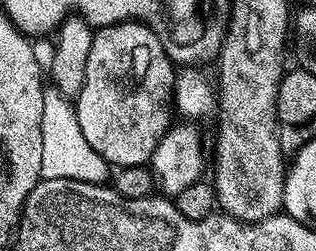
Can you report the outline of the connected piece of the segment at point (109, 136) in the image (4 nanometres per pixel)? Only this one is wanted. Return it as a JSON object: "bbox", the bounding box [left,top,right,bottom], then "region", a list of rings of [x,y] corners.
{"bbox":[74,23,176,167],"region":[[[146,23],[110,24],[108,28],[100,28],[92,35],[89,62],[85,62],[85,82],[74,105],[77,122],[81,122],[81,134],[85,134],[89,146],[93,146],[93,150],[97,150],[97,154],[101,154],[108,165],[131,167],[146,165],[150,161],[161,138],[173,124],[171,108],[173,112],[173,93],[176,91],[174,70],[173,62],[167,57],[167,49],[161,46],[158,36]]]}

